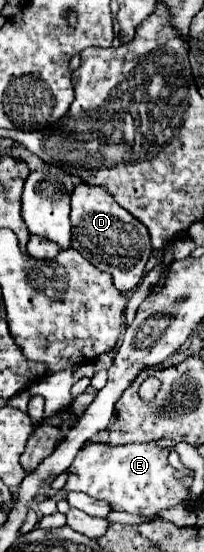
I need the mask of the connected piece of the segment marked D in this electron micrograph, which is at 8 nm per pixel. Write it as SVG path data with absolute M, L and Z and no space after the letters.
M78 184L72 192L72 248L82 252L82 256L96 264L100 270L108 270L114 276L114 284L120 292L130 292L142 278L146 260L152 254L152 242L148 228L140 224L130 212L124 212L112 196L100 186Z

